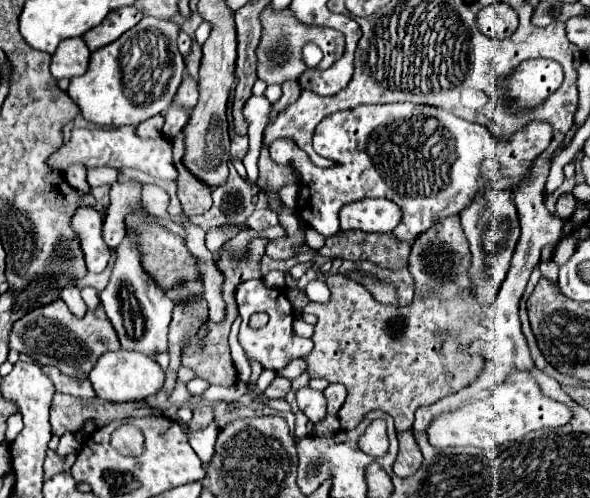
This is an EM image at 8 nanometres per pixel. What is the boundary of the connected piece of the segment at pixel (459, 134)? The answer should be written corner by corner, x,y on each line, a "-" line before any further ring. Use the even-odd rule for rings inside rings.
394,102
340,110
316,126
314,150
324,158
336,160
338,166
334,168
314,166
308,154
288,138
272,142
270,158
276,164
298,170
300,192
296,214
304,226
312,226
322,236
334,236
338,232
336,214
344,204
378,196
396,202
402,210
402,220
392,236
414,244
438,220
460,214
462,206
468,206
478,190
486,186
498,186
494,190
518,188
530,176
534,160
550,142
552,126
546,122
528,122
526,128
520,128
498,144
486,126
472,124
452,112
436,106
-
356,112
362,112
366,118
360,120
-
358,130
369,130
370,142
357,135

